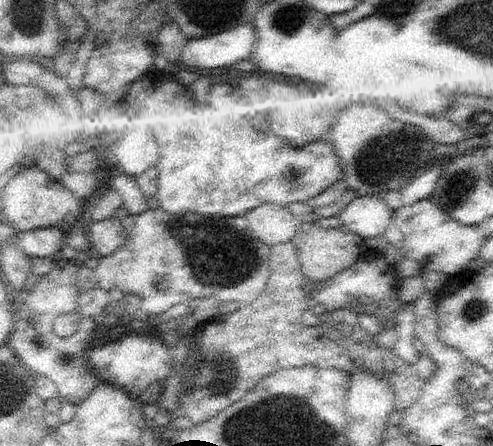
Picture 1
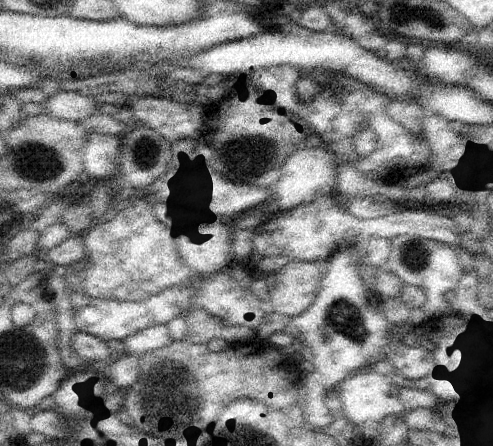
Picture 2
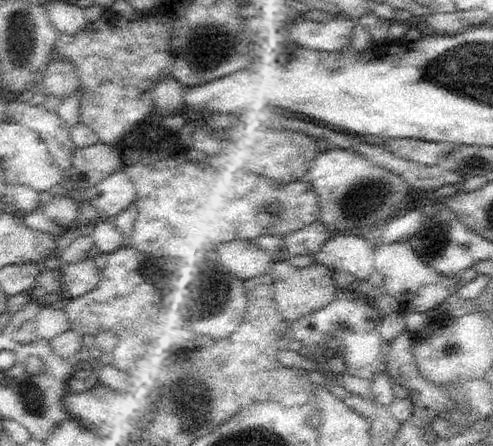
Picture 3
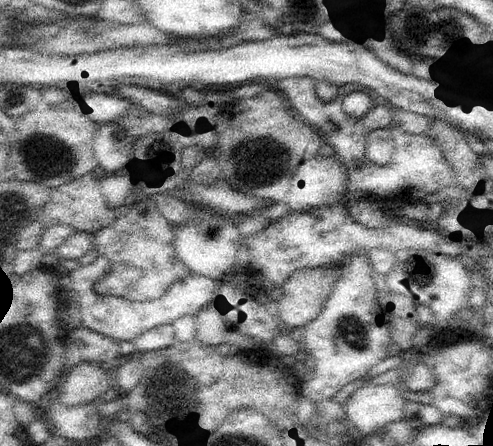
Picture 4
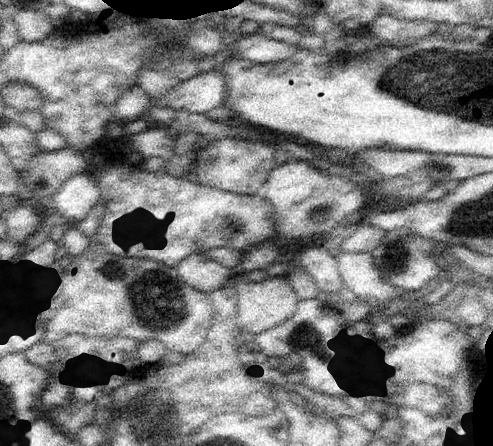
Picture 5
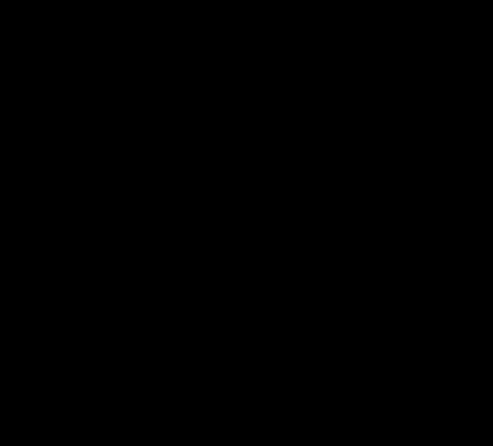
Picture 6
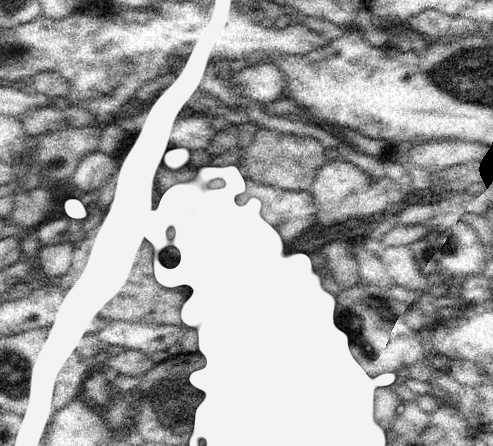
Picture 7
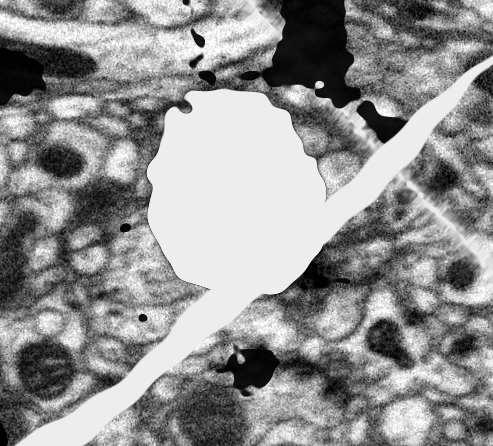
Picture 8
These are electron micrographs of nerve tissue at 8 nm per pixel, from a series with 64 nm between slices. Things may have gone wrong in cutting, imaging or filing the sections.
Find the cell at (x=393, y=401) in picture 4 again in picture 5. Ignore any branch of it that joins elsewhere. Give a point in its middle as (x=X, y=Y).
(x=314, y=440)

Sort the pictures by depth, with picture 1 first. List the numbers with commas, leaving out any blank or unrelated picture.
1, 3, 5, 7, 8, 2, 4

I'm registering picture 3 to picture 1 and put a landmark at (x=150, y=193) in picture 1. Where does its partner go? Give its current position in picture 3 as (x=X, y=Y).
(x=126, y=238)

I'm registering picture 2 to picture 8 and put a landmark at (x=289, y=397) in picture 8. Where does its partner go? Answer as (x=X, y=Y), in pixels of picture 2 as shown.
(x=245, y=371)

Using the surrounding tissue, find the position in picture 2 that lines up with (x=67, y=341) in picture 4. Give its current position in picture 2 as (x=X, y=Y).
(x=61, y=345)

